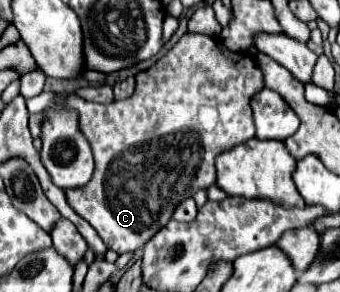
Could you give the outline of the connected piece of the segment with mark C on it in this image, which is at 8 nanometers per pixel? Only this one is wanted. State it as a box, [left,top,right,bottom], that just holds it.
[63,33,263,253]

